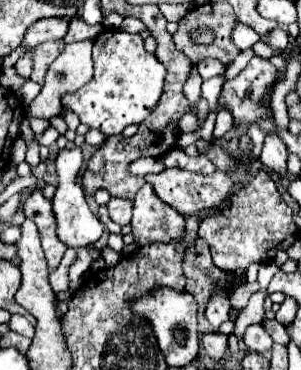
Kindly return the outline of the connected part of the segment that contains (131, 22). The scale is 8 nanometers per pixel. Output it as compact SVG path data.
M124 17L120 29L128 31L128 33L140 33L140 31L144 31L144 23L140 19L136 19L136 17Z

